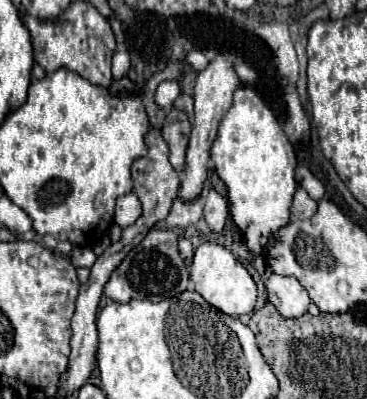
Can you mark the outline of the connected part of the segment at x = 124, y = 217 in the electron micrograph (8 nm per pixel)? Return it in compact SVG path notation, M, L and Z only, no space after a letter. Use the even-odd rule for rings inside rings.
M133 192L125 194L123 198L117 200L117 204L115 204L115 222L121 228L131 226L139 216L141 216L141 202Z

